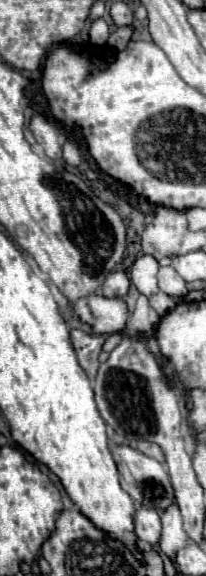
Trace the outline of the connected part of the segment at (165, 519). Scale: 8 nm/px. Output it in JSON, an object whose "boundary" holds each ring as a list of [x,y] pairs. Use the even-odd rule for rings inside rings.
{"boundary":[[[172,505],[170,509],[166,509],[162,513],[162,537],[160,537],[160,551],[166,553],[170,559],[174,559],[174,553],[180,547],[186,547],[190,543],[190,539],[186,537],[184,529],[182,529],[182,517],[176,505]]]}

